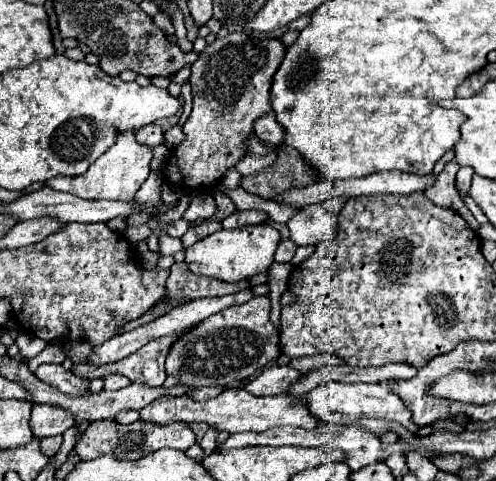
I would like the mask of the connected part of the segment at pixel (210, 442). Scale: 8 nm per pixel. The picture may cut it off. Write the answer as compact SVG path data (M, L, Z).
M209 427L207 435L203 437L203 441L199 443L201 449L203 449L203 457L207 457L209 453L215 451L215 439L217 439L217 431L213 431L213 427Z

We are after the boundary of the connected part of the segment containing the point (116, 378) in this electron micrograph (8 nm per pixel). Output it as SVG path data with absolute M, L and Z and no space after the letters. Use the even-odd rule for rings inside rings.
M111 373L111 375L105 375L105 377L103 377L103 383L105 383L105 387L103 387L103 389L107 389L107 391L117 391L117 389L127 387L131 381L129 381L129 379L125 379L123 375Z

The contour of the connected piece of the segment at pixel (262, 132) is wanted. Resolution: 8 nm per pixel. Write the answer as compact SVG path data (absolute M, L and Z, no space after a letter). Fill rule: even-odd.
M267 113L263 117L259 117L255 123L253 123L253 129L255 129L255 135L269 143L269 145L281 145L283 143L283 127L275 121L275 113Z

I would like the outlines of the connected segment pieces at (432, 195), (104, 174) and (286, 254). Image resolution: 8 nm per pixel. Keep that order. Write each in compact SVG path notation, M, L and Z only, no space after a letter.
M455 161L447 163L445 169L439 173L439 181L433 183L433 187L429 187L429 191L425 191L425 195L439 207L447 207L447 209L453 209L457 211L465 221L467 225L477 231L479 229L479 223L475 221L475 217L471 215L471 211L463 205L459 193L455 191L455 175L457 175L459 167Z
M135 129L123 131L123 133L117 135L117 141L89 167L89 171L85 175L79 175L79 177L65 177L65 175L53 177L53 179L47 181L47 185L51 189L65 191L65 193L71 193L71 195L81 197L81 199L129 201L129 199L135 197L137 189L149 177L149 173L151 173L151 169L149 169L151 157L153 157L151 149L135 141Z
M283 239L279 243L277 251L275 251L275 261L277 263L289 263L293 259L293 255L295 255L295 249L297 249L297 245L291 239Z

